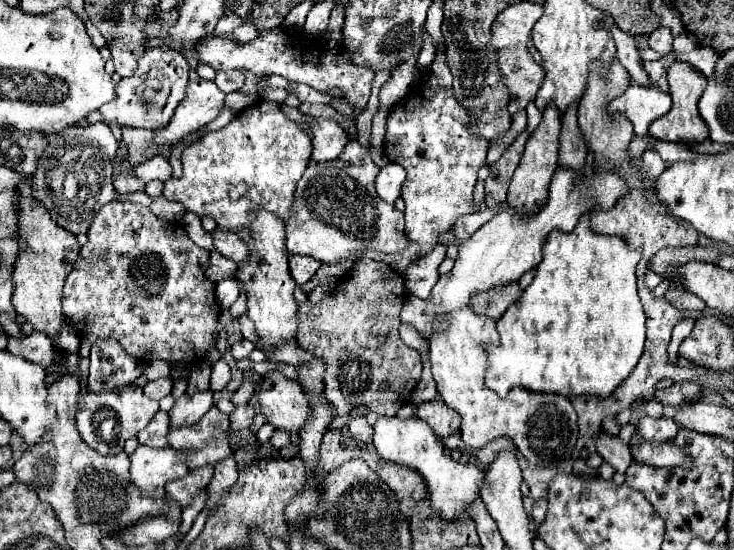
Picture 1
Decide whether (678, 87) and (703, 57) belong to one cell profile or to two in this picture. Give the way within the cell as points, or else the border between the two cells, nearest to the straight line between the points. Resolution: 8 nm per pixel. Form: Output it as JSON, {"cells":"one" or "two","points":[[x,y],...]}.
{"cells":"two","points":[[677,61],[688,62],[689,64],[691,64],[691,66],[698,68],[707,77]]}

